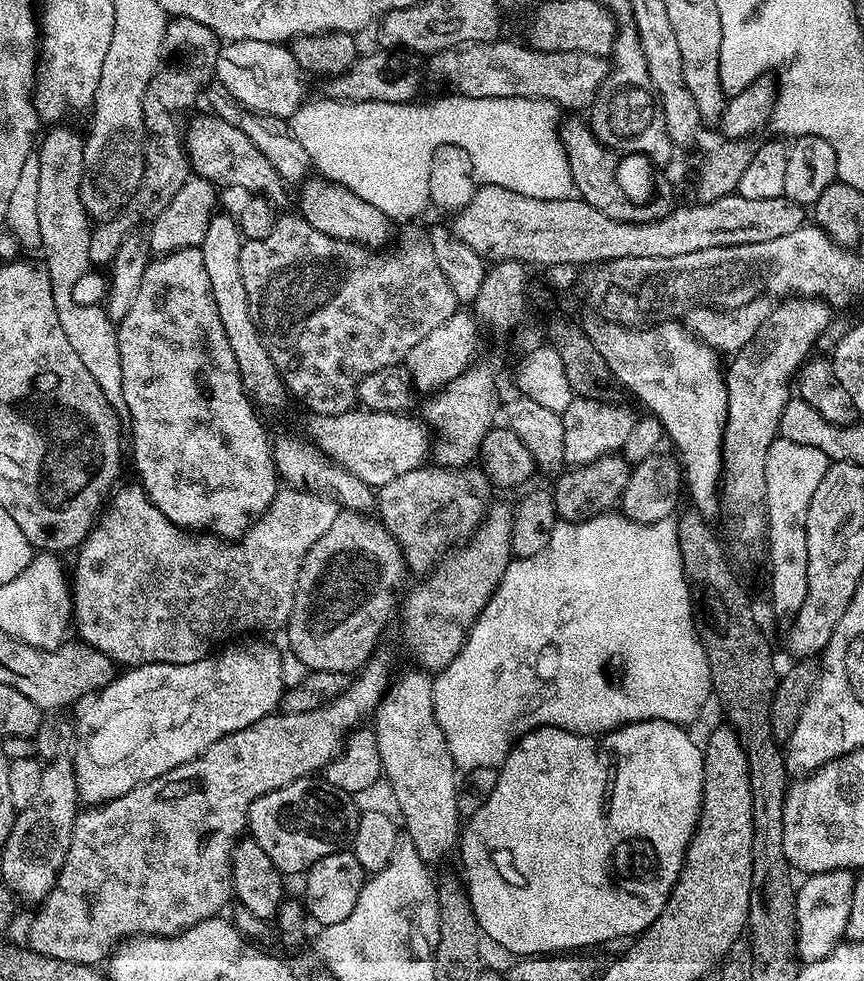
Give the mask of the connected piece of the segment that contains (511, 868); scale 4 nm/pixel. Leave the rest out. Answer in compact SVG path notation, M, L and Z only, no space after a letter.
M649 718L642 722L634 722L633 724L625 724L623 728L616 728L612 732L603 734L581 734L579 732L570 732L564 726L537 726L533 732L526 732L521 735L520 739L515 741L514 747L505 755L504 763L499 765L496 773L496 781L494 782L494 790L490 794L490 798L486 798L486 802L473 816L467 817L466 823L462 828L462 848L464 844L464 880L468 901L472 903L472 912L476 916L477 922L482 926L482 930L490 939L498 944L498 946L511 952L516 958L535 958L537 956L546 956L549 954L568 954L573 950L588 950L591 944L604 944L607 940L620 940L623 936L627 938L635 938L641 932L645 932L649 926L656 921L658 914L662 914L662 910L666 906L666 902L672 893L672 887L676 884L678 874L684 865L684 855L688 849L688 844L692 840L692 832L696 828L696 819L700 816L700 799L704 793L704 754L701 745L695 744L688 737L689 729L687 727L671 724L663 718Z

